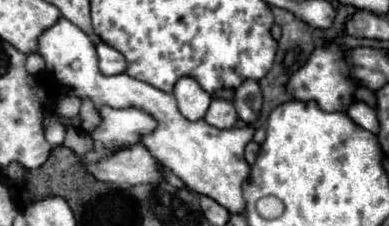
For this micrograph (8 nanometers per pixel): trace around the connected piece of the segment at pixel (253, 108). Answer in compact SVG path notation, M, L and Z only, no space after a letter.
M243 82L243 86L239 86L235 90L235 110L239 114L239 118L247 124L255 124L261 112L261 88L257 82Z

